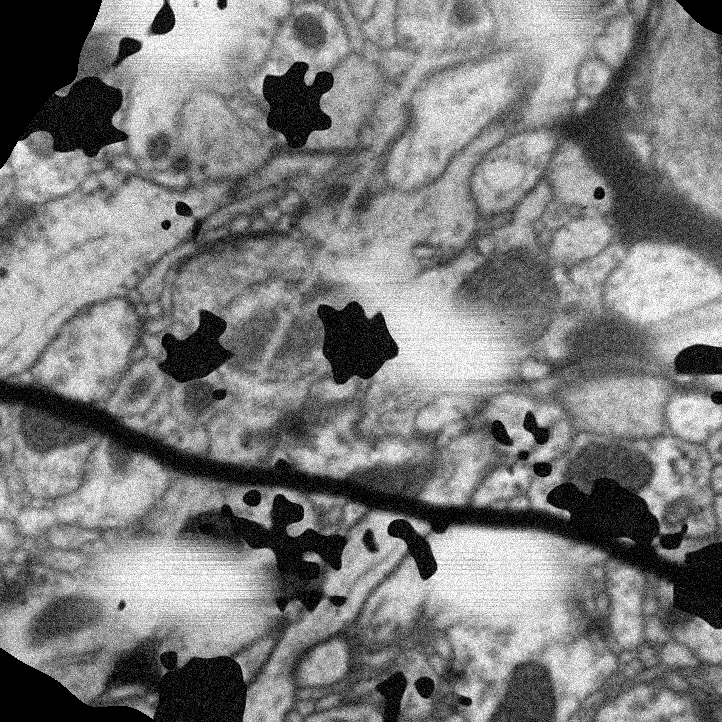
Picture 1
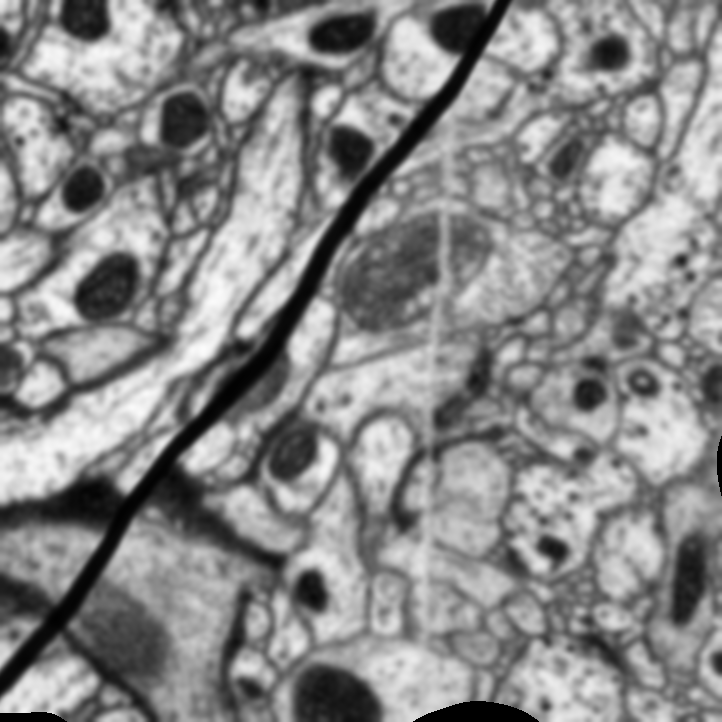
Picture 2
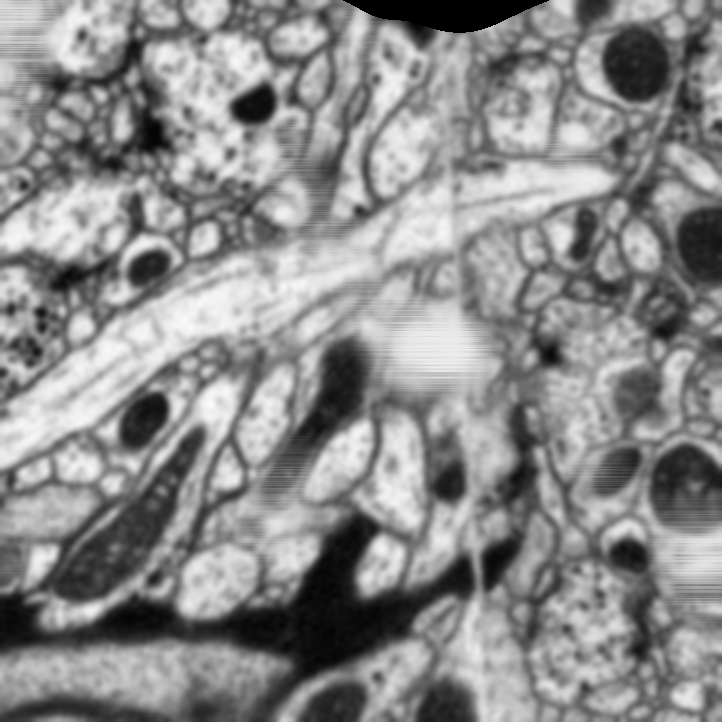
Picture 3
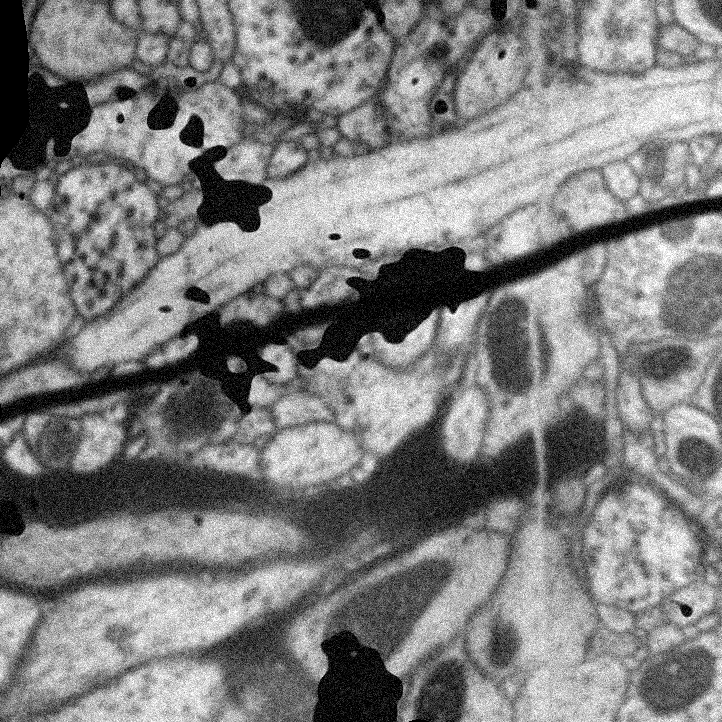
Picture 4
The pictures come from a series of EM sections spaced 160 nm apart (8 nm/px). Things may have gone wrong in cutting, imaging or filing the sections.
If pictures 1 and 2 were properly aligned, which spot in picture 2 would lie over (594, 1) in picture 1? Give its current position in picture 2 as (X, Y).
(292, 681)

